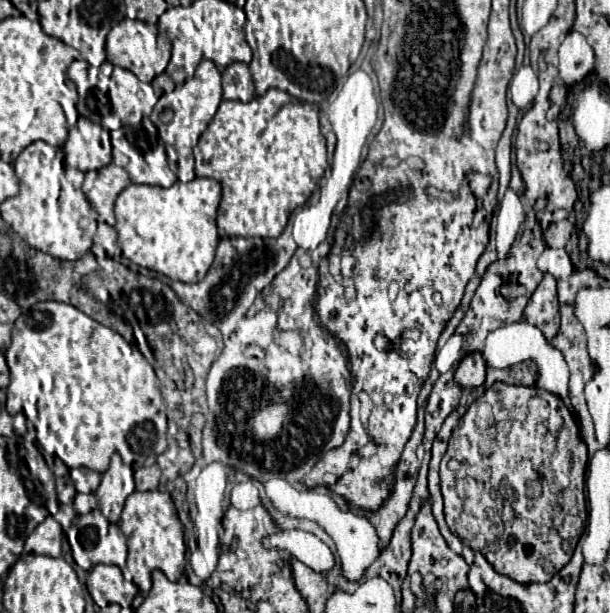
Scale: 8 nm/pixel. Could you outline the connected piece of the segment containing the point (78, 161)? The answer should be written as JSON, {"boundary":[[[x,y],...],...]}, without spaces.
{"boundary":[[[81,116],[69,130],[63,152],[69,166],[81,172],[99,170],[112,161],[110,134],[100,124]]]}

